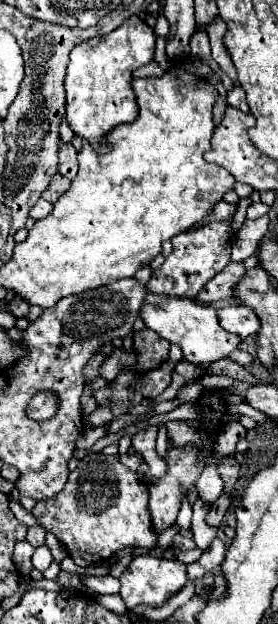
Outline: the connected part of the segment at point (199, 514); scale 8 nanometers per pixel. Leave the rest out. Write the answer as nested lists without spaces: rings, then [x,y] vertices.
[[[200,498],[192,504],[194,516],[192,516],[192,534],[194,534],[194,542],[198,548],[206,550],[210,546],[210,542],[216,538],[216,530],[212,526],[206,524],[206,512],[208,512],[208,504],[202,502]]]

